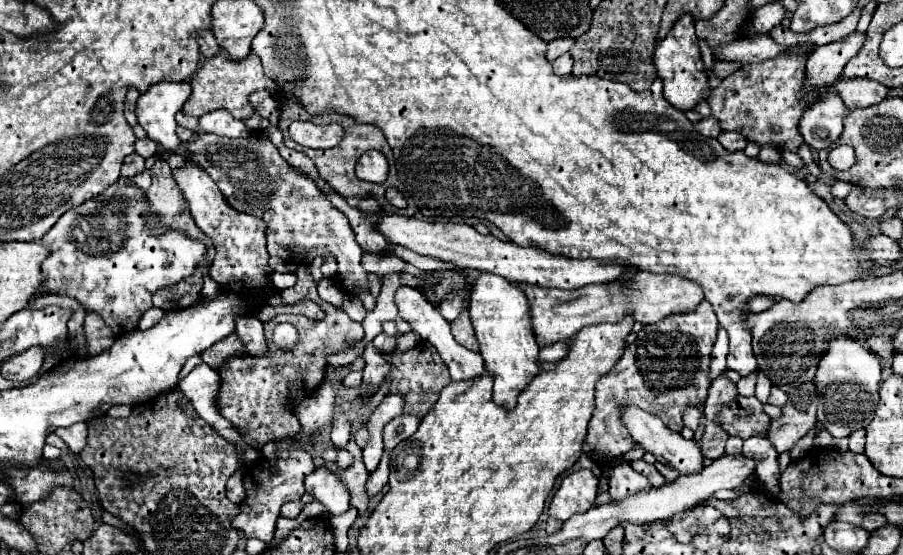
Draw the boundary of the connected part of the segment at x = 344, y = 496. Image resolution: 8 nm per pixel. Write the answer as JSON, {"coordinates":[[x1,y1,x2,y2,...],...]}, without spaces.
{"coordinates":[[319,467,305,479,305,489,311,493,329,515,343,515,349,509,349,491,343,487,335,473,329,473,325,467]]}

